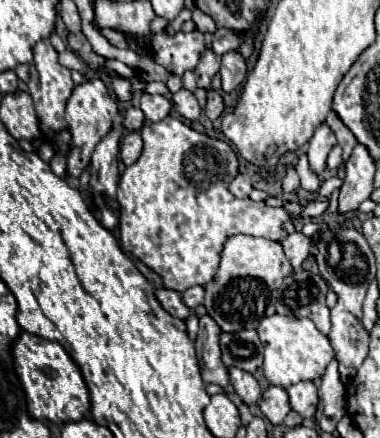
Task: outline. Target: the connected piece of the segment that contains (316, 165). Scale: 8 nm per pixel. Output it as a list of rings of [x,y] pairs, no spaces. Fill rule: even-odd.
[[[327,122],[319,124],[313,138],[309,140],[307,146],[307,158],[309,158],[309,166],[315,174],[321,174],[325,170],[325,162],[327,162],[327,154],[329,150],[337,144],[337,138],[333,134],[333,130],[327,126]]]

